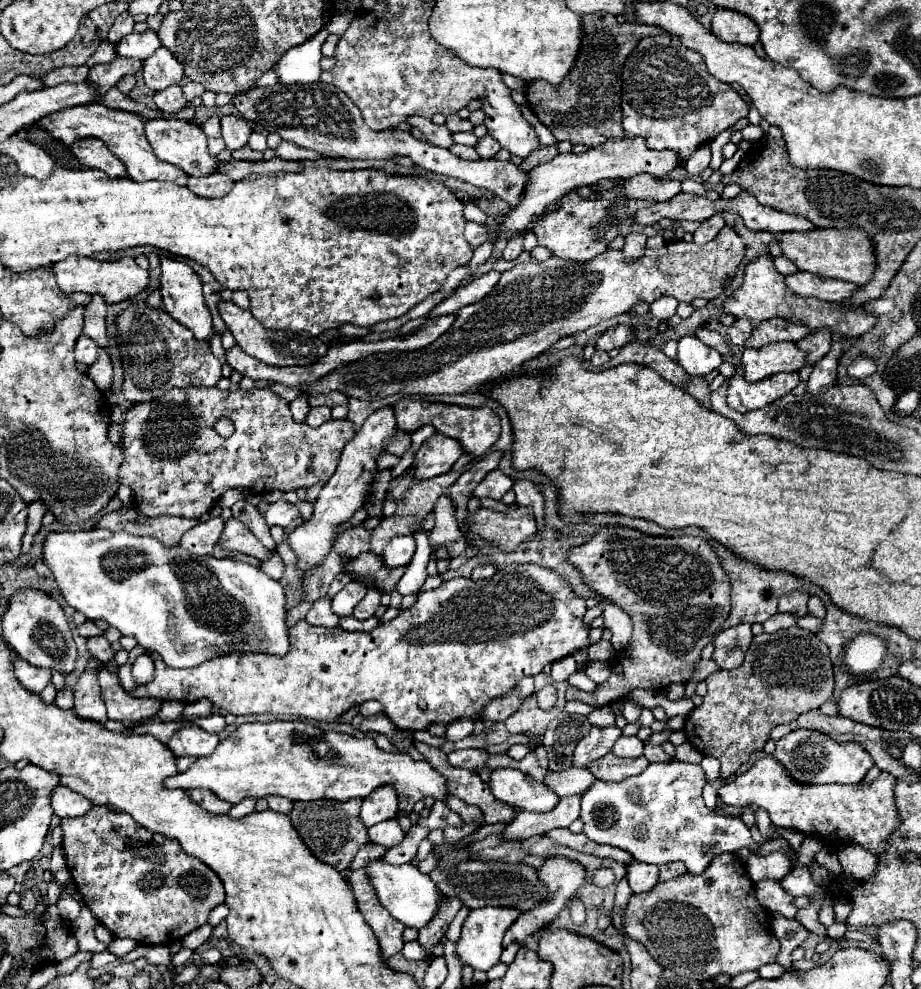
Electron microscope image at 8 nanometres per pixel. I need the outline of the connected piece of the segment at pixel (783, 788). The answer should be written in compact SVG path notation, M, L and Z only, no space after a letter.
M768 754L760 758L748 772L736 776L730 784L722 786L718 790L718 796L724 798L726 804L740 806L740 808L756 804L758 808L764 808L770 814L770 820L776 826L790 828L790 830L796 828L804 836L816 836L824 844L832 846L834 850L842 848L844 844L858 844L880 860L882 852L888 850L892 832L896 832L896 828L900 826L900 814L896 812L896 800L894 800L894 786L896 786L896 778L892 778L888 772L880 772L880 776L874 782L858 782L850 786L848 784L798 784L784 772L784 766L780 766L780 762L776 762L776 758Z

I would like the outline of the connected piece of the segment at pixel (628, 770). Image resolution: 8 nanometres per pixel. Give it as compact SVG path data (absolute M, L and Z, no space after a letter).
M608 752L606 756L602 756L600 760L590 764L590 768L598 780L612 780L612 782L620 782L630 776L636 776L636 774L644 772L646 766L648 766L648 760L644 756L632 760L632 758L620 758L612 752Z

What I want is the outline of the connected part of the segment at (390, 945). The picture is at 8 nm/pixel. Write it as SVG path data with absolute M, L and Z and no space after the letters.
M356 870L350 874L350 886L354 892L354 898L358 902L358 910L362 912L364 920L368 922L368 926L374 930L378 942L380 942L380 950L382 956L394 956L402 950L404 940L402 940L402 924L392 918L388 914L386 908L380 906L372 886L368 884L368 878L362 870Z

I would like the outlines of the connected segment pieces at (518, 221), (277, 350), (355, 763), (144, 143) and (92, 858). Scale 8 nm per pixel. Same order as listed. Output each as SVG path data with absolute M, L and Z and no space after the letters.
M624 136L624 138L612 138L606 140L604 144L590 148L584 154L558 154L554 160L544 162L536 168L532 168L528 172L528 180L526 180L526 188L522 192L522 198L516 206L510 206L508 212L504 212L502 216L496 218L498 228L486 224L488 228L488 240L492 244L496 244L498 240L504 238L512 238L510 234L520 234L526 230L526 226L532 222L534 216L540 216L544 212L544 206L552 200L558 200L560 196L568 194L572 188L580 188L580 186L592 186L598 180L604 178L632 178L636 174L650 174L656 178L666 178L674 168L680 166L680 156L672 150L652 150L646 146L642 136Z
M220 302L218 310L228 326L228 330L234 334L236 344L252 358L268 364L268 366L310 366L322 356L326 356L328 346L318 344L316 348L316 338L310 336L308 332L274 332L262 328L262 324L248 312L238 308L234 302Z
M252 722L252 724L240 724L226 740L222 740L216 750L208 756L202 756L192 762L192 766L186 772L180 772L178 776L170 776L164 780L166 788L180 788L180 790L210 790L218 798L236 804L242 798L264 798L268 794L284 796L290 800L318 800L318 798L332 798L332 800L350 800L350 798L366 798L374 788L392 784L398 792L400 800L400 812L410 814L416 800L422 800L426 796L444 800L448 794L444 776L434 770L426 760L412 760L410 754L402 752L386 752L380 750L374 744L374 738L356 738L350 734L340 732L322 732L316 726L308 722Z
M100 102L96 104L84 104L84 106L72 106L54 114L48 114L40 120L40 126L46 128L56 140L62 140L66 146L72 146L74 140L82 140L84 136L96 136L100 140L104 140L108 144L108 148L112 148L112 152L116 152L116 156L120 156L120 160L124 162L124 166L128 168L128 176L134 182L146 182L146 180L168 180L174 184L184 186L188 176L184 172L180 172L180 168L156 160L148 140L144 138L144 120L142 116L134 114L134 112L126 112L126 110L114 110L108 108Z
M92 806L88 816L60 820L64 830L62 848L68 872L86 906L116 938L130 938L142 946L172 944L206 924L210 910L224 902L224 886L220 878L200 860L188 856L176 840L168 840L156 832L148 832L128 814L116 814L104 806Z

